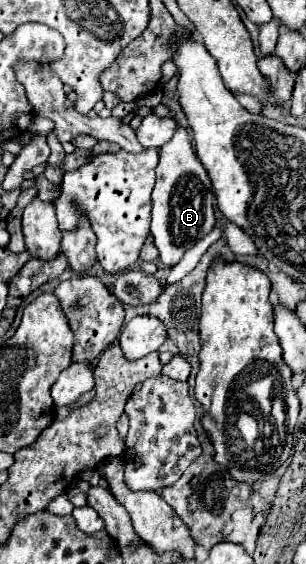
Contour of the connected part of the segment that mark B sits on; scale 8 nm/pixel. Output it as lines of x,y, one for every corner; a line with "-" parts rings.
176,127
174,137
160,147
160,161
156,167
156,187
152,193
152,235
160,241
160,259
164,265
174,267
186,249
212,231
214,217
214,189
210,177
196,157
188,131

